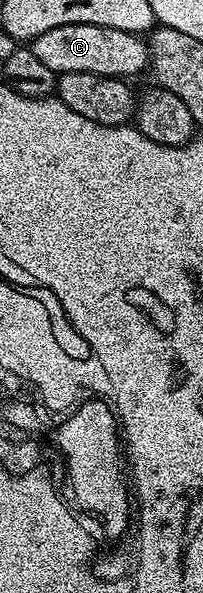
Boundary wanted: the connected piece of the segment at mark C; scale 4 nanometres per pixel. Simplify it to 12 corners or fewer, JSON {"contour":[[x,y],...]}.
{"contour":[[63,24],[31,43],[53,74],[146,73],[144,37]]}

